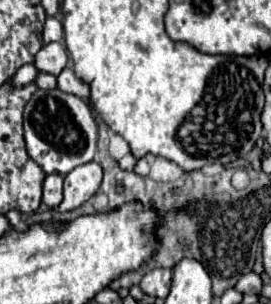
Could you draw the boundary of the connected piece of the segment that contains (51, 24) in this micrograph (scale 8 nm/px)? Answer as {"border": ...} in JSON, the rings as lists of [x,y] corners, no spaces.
{"border":[[[46,17],[46,23],[44,23],[44,43],[50,43],[50,41],[60,41],[62,39],[62,23],[58,17]]]}

